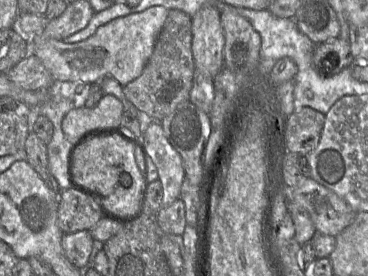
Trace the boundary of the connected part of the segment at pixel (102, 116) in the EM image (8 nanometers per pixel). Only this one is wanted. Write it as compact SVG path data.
M104 95L94 107L83 105L69 110L62 121L62 130L73 144L90 131L120 126L123 112L123 105L118 98L113 95Z

